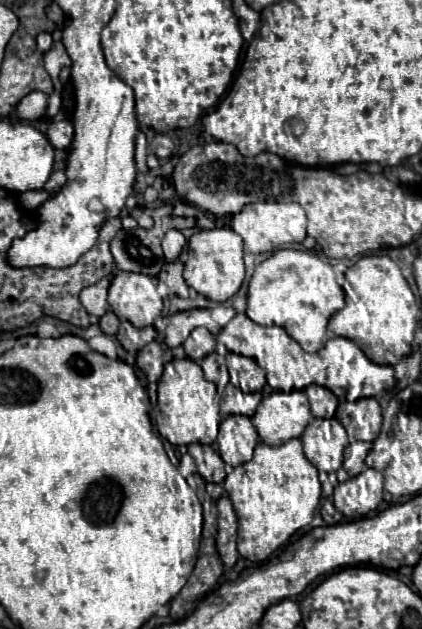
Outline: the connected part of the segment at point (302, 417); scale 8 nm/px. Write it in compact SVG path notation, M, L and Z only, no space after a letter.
M304 390L268 391L252 417L252 425L266 445L282 445L298 439L310 423L310 407Z

